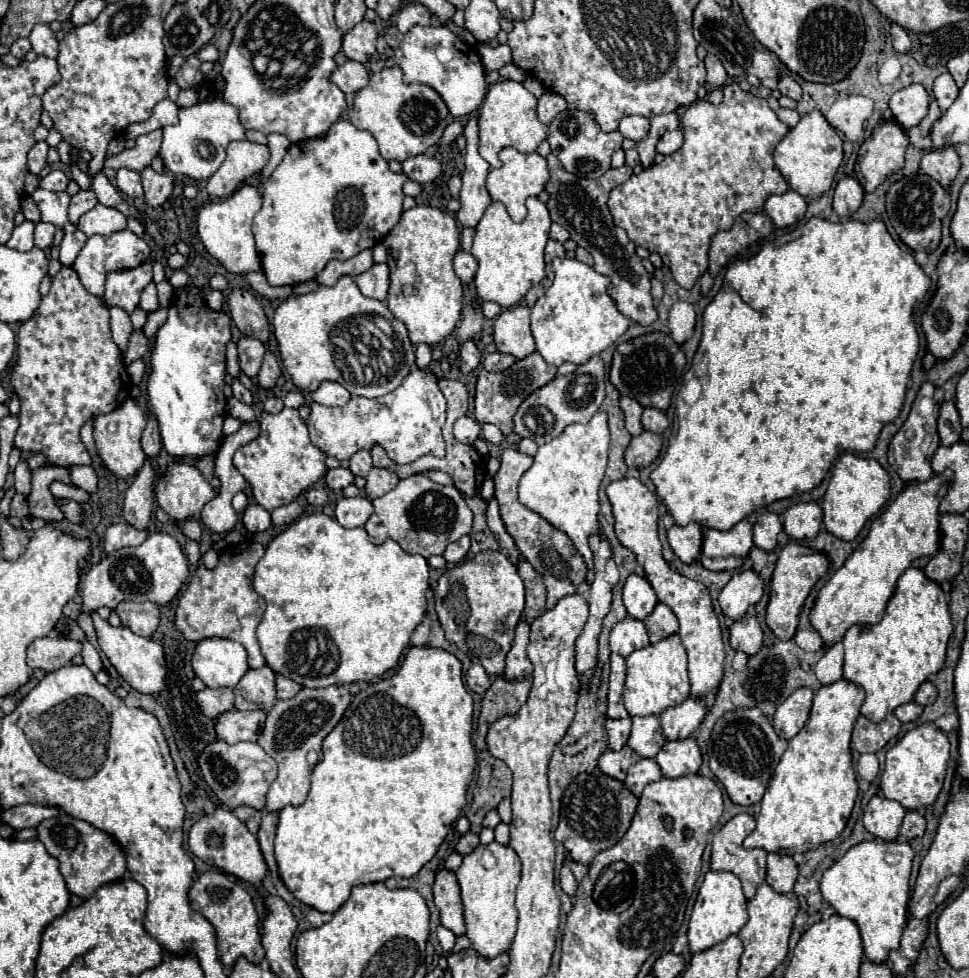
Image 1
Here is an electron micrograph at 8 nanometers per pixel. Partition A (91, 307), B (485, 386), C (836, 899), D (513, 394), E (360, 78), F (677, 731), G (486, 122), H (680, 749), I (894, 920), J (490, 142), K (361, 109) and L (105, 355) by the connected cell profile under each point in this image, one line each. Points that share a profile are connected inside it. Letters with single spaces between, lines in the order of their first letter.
A L
B D
C I
E
F
G J
H
K

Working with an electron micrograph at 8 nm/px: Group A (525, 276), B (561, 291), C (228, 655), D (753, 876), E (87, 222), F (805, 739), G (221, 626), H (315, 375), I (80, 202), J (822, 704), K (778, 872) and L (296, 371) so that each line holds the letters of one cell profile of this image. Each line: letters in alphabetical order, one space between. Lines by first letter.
A
B
C
D
E
F J
G
H L
I
K

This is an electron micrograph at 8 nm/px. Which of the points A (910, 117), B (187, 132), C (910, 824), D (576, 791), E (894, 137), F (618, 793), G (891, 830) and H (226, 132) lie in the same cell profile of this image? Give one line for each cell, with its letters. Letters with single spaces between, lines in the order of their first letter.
A
B H
C
D F
E
G

